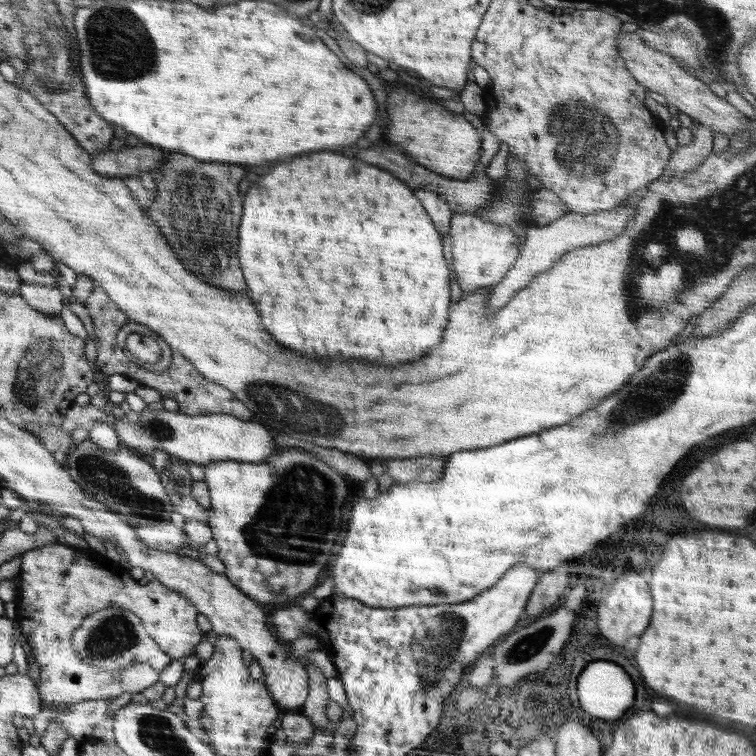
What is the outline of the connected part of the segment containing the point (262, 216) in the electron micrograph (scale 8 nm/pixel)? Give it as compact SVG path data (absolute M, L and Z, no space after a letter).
M320 152L314 156L306 156L306 158L296 158L290 164L276 166L266 176L260 176L258 182L254 182L252 188L248 190L248 194L244 196L244 214L242 214L238 238L240 238L238 258L240 258L240 266L244 272L246 284L250 286L248 288L250 298L256 304L256 308L264 308L264 310L258 310L258 314L262 316L262 324L274 336L274 340L280 342L282 346L302 352L310 360L364 358L378 366L396 366L396 364L412 362L412 360L426 356L434 346L438 346L442 342L442 332L448 324L450 270L448 270L448 264L442 254L440 234L434 230L426 210L422 208L418 198L412 194L412 190L404 182L394 178L392 174L388 174L376 166L364 164L360 160L334 154L334 152Z

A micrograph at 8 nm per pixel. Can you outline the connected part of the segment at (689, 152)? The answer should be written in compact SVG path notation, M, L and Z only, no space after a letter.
M700 124L692 126L692 142L689 145L679 146L669 158L665 170L668 170L673 176L684 176L687 172L693 170L711 153L714 134L710 128Z

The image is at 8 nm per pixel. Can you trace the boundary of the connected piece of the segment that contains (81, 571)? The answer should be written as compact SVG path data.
M46 544L20 556L21 567L19 570L19 593L17 599L17 619L23 635L40 666L40 683L38 692L46 705L66 703L76 704L87 700L113 700L124 692L137 693L150 688L159 682L159 671L154 670L144 662L135 662L132 666L110 672L102 670L93 664L86 664L72 648L72 633L80 626L82 620L98 610L106 610L110 606L122 608L132 612L142 622L144 633L154 639L154 642L166 653L178 658L194 652L195 646L204 640L204 632L198 628L198 612L192 602L186 600L179 592L171 590L161 582L151 578L146 585L140 585L133 572L126 570L120 562L110 560L108 556L93 551L92 549L75 549L69 545Z

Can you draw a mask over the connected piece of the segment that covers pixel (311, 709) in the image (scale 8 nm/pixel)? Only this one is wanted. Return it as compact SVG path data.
M306 663L309 676L309 693L301 713L310 719L316 729L327 728L329 723L326 709L329 703L327 678L312 664Z

